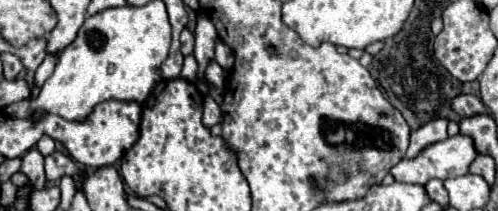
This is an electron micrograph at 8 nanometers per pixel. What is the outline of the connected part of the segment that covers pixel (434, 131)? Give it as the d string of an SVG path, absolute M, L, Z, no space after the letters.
M438 118L438 120L424 124L422 128L414 130L410 136L410 146L406 150L406 158L416 158L428 144L436 144L440 140L446 140L448 138L446 126L448 126L448 122Z

